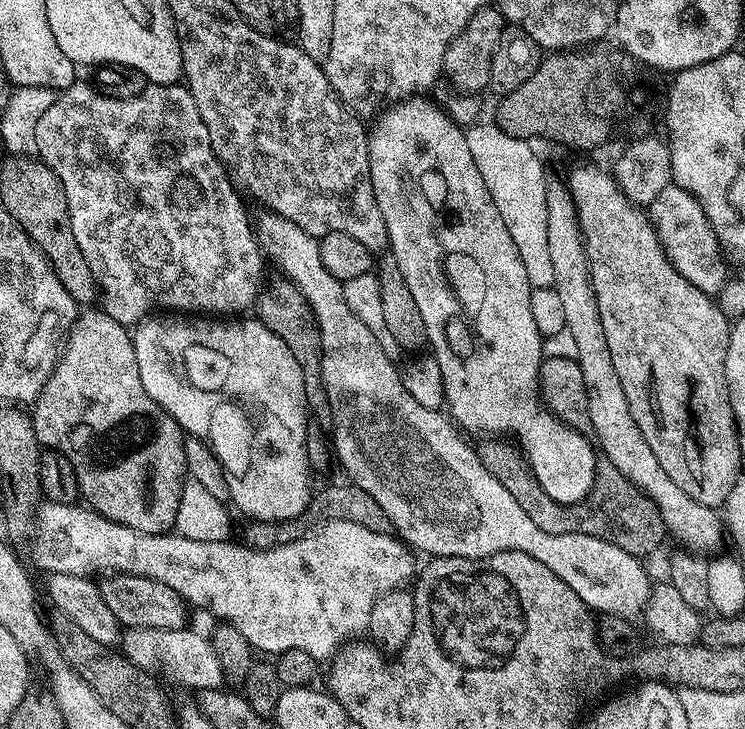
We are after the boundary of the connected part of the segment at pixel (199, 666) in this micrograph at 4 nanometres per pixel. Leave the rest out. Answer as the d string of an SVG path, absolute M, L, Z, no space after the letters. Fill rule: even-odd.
M185 626L178 630L162 630L161 628L129 628L122 632L122 651L124 657L144 672L151 672L165 685L177 684L180 688L224 688L226 681L216 652L212 648L212 640L200 632L191 632Z

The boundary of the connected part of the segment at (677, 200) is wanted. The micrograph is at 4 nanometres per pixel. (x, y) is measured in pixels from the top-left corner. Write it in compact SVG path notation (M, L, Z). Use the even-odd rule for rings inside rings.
M670 183L647 206L646 215L652 221L658 242L674 270L678 270L678 274L682 274L690 286L698 286L698 290L709 294L719 293L729 279L729 265L721 253L720 245L716 243L716 235L708 225L700 203L686 190Z

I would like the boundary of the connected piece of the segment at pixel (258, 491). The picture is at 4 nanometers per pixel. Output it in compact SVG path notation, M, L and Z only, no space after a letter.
M152 314L139 321L132 332L134 342L134 354L138 358L138 374L142 378L142 386L146 386L146 394L158 402L173 416L184 429L185 433L192 434L197 431L196 416L208 416L208 432L206 439L211 444L218 462L226 470L226 482L230 486L231 503L236 503L242 511L248 515L249 521L253 520L285 520L294 518L306 510L306 506L312 500L314 491L314 473L308 464L306 454L306 438L310 435L308 428L308 396L309 389L302 386L302 366L298 366L298 361L294 354L290 354L290 346L282 342L282 338L275 336L265 324L259 319L244 320L248 318L189 318L184 314Z

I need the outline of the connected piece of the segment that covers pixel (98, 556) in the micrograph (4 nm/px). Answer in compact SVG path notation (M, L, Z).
M41 503L38 509L38 532L39 528L40 568L44 571L44 574L78 574L79 576L96 578L99 577L99 572L104 572L103 574L111 574L113 576L134 574L142 578L150 578L154 582L162 582L162 586L170 586L170 590L174 590L178 593L191 607L193 604L196 608L205 608L210 615L217 616L220 620L225 620L225 625L230 626L234 630L238 630L238 634L242 634L242 638L246 638L257 653L272 652L271 654L279 654L286 650L306 650L306 654L313 656L317 662L327 661L341 645L351 641L353 638L359 637L356 635L358 635L360 631L363 633L365 629L367 629L368 620L372 616L372 607L374 606L377 596L379 596L382 591L380 580L404 580L408 575L410 575L409 577L413 575L413 553L409 551L395 535L386 532L366 530L366 526L354 526L354 522L330 522L329 524L321 524L319 528L313 528L310 534L306 534L294 542L286 542L285 544L274 546L270 550L250 548L243 542L232 544L233 541L231 539L223 540L222 542L194 542L194 538L186 538L185 536L178 536L167 532L163 532L162 534L146 534L142 530L134 530L125 524L110 522L102 514L93 512L91 508L81 506L79 503Z

